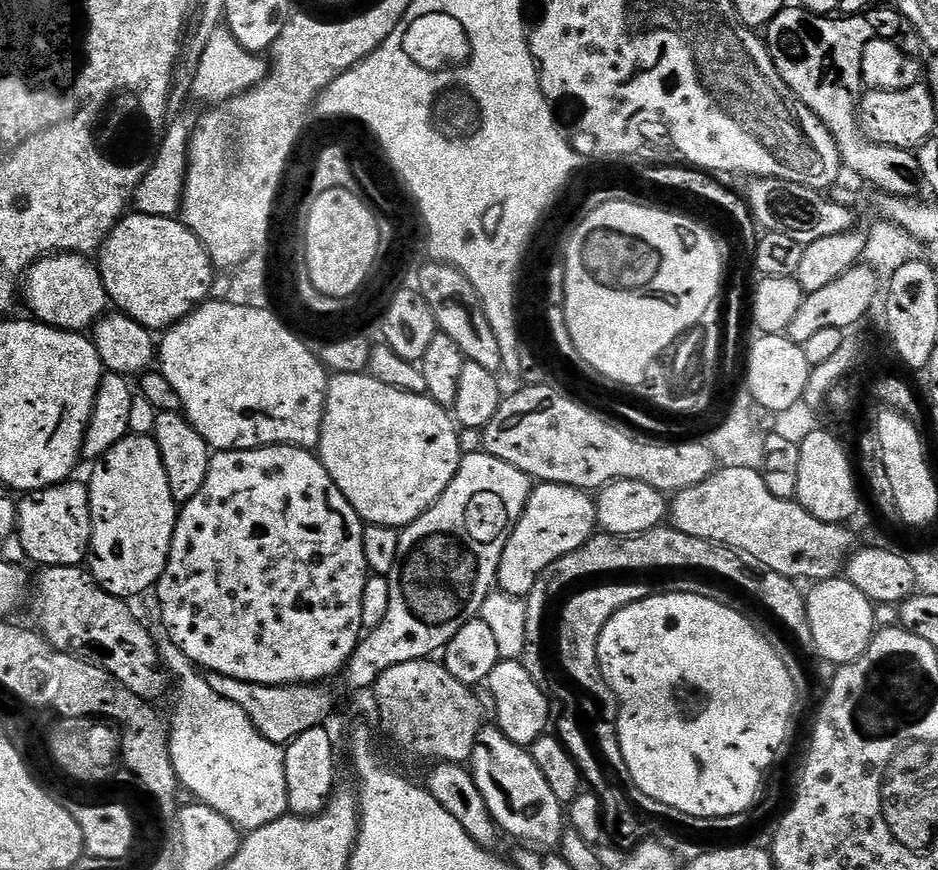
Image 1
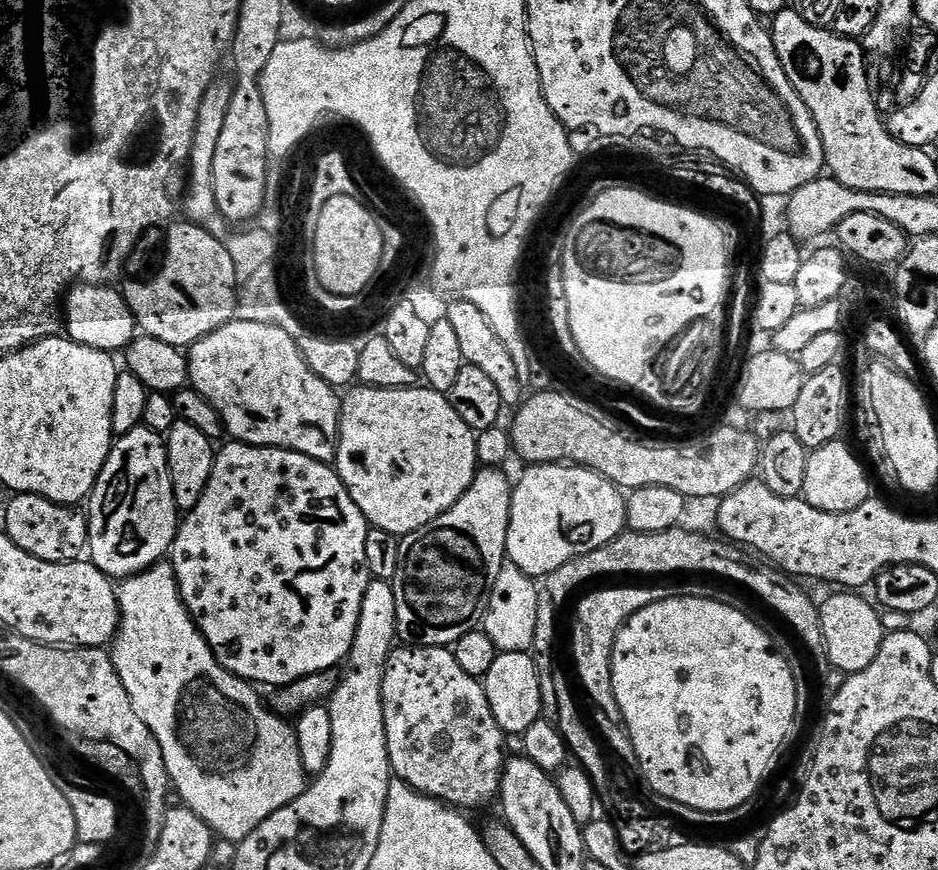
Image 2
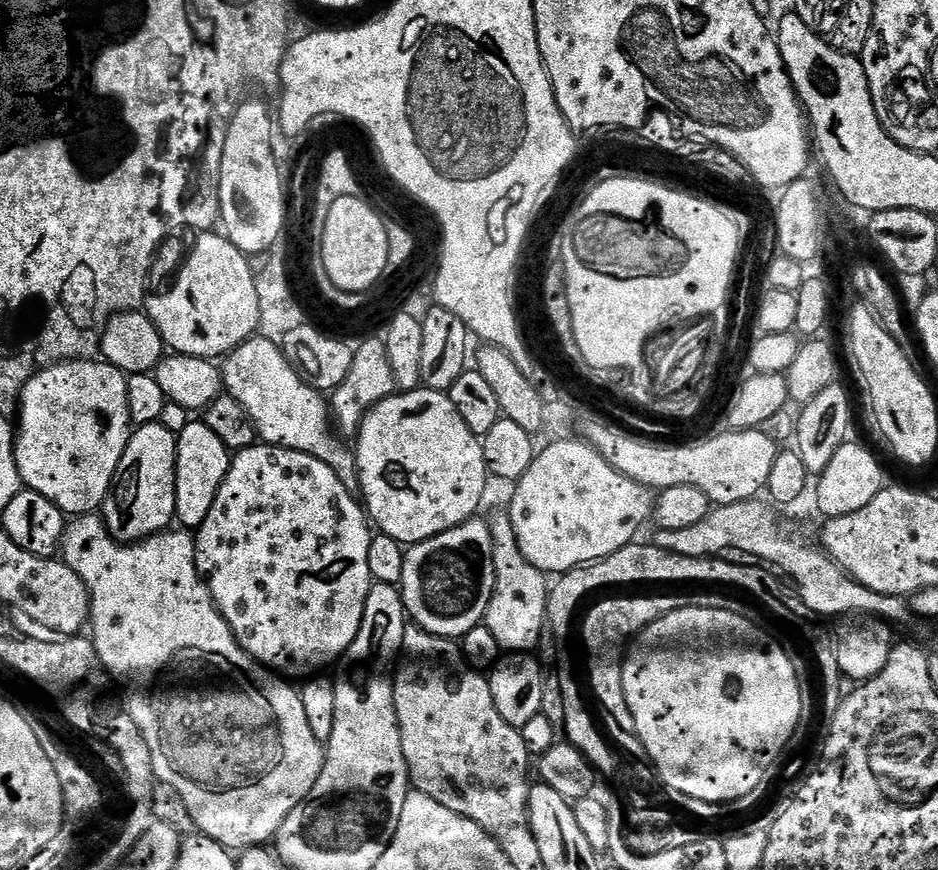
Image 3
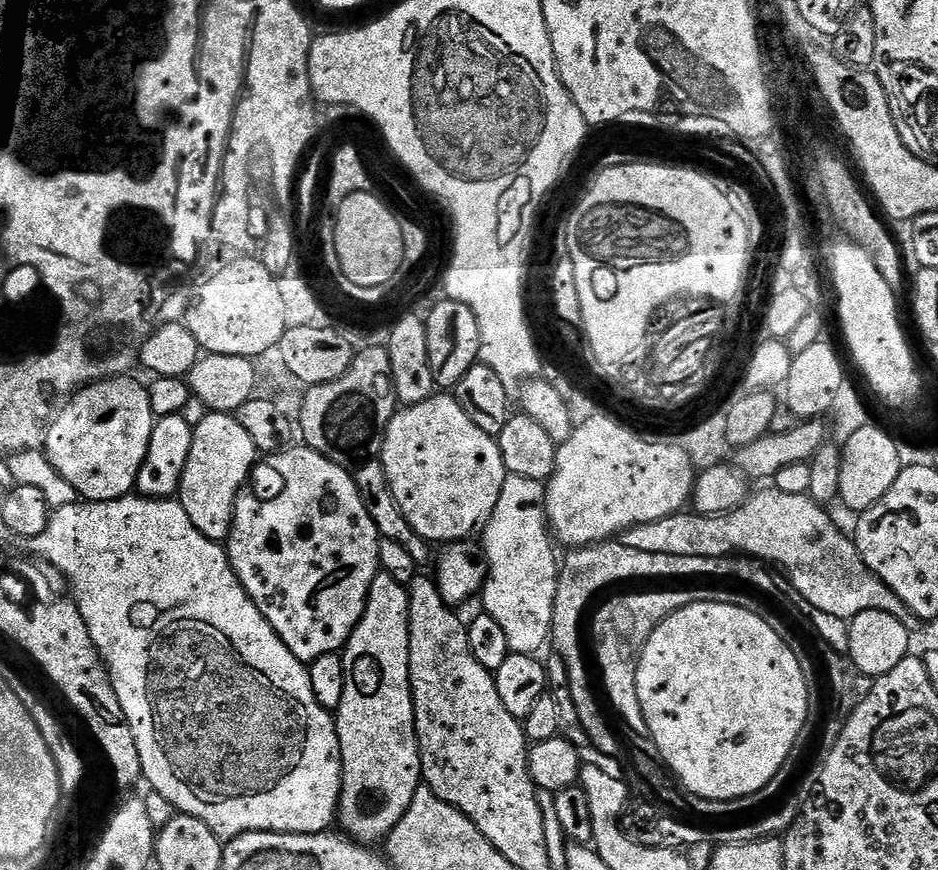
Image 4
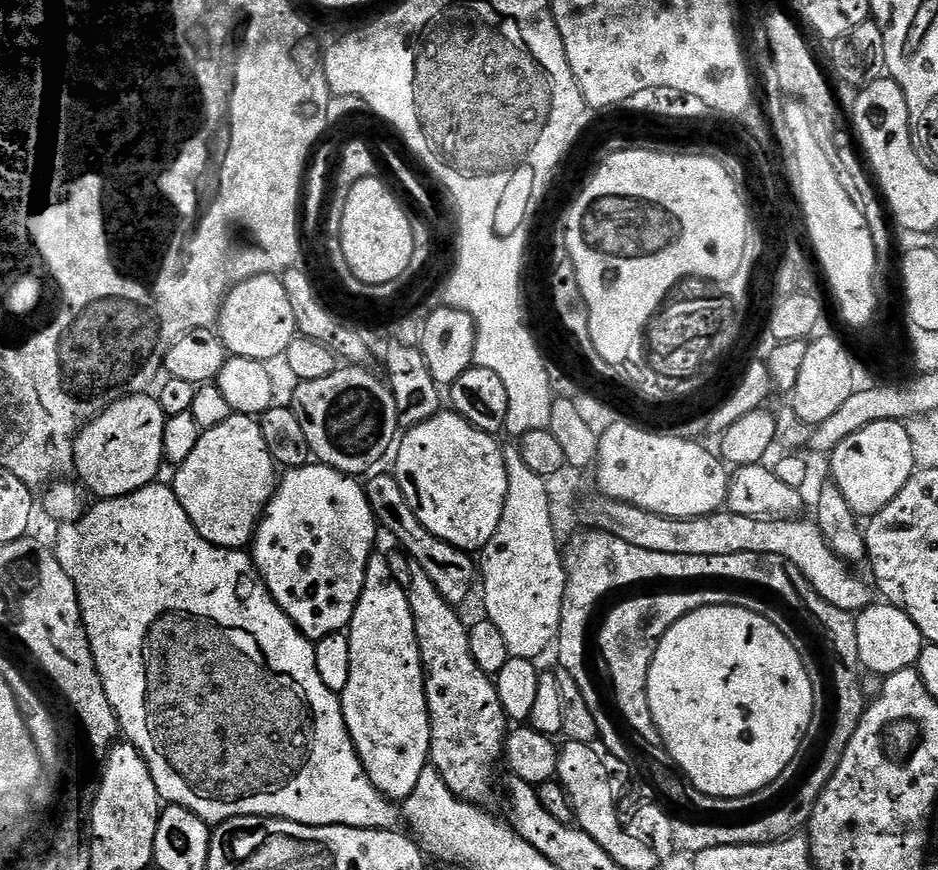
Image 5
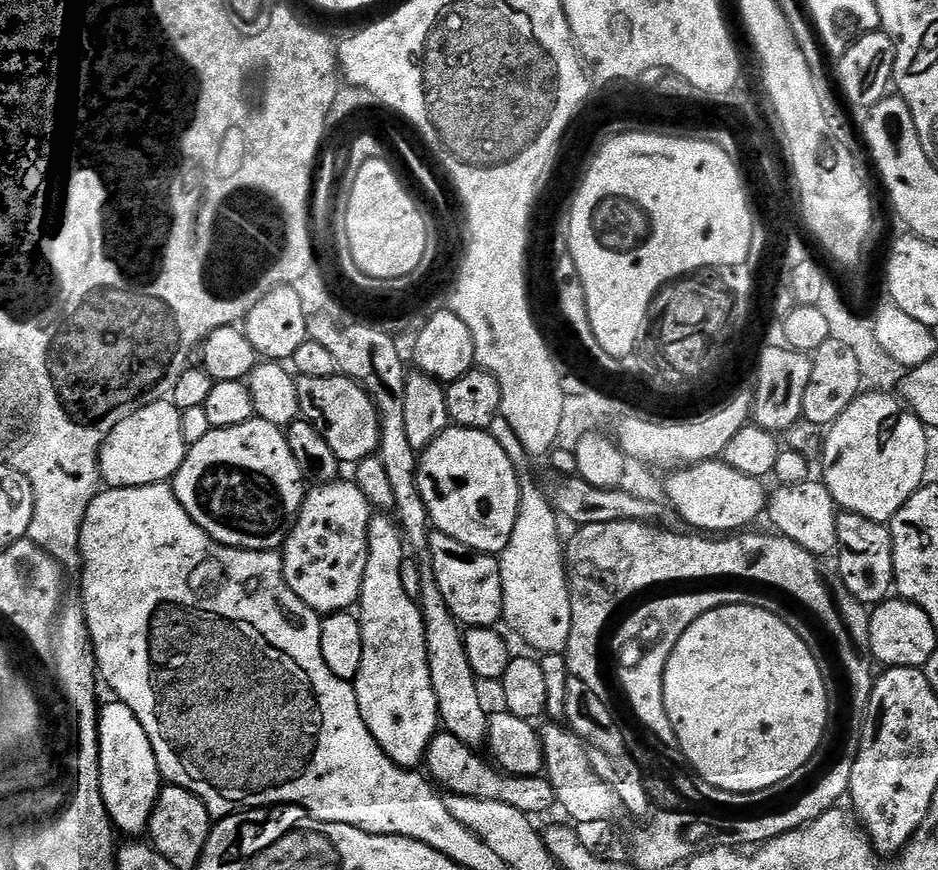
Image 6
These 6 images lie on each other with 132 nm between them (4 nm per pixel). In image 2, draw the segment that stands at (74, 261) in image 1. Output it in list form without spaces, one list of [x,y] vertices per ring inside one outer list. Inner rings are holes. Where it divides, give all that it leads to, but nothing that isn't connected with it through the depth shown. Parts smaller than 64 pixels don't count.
[[[77,283],[67,289],[62,308],[66,313],[67,339],[78,342],[82,346],[119,354],[119,352],[123,353],[138,335],[136,319],[119,287]]]

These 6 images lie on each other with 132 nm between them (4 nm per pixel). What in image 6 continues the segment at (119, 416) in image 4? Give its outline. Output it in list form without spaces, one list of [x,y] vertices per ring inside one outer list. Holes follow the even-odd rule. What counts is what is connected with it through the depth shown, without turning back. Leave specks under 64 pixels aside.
[[[167,399],[154,402],[150,406],[142,406],[130,418],[122,418],[114,430],[106,438],[106,442],[100,447],[100,479],[109,488],[133,488],[134,486],[146,486],[147,484],[162,484],[171,481],[176,471],[182,466],[186,445],[182,438],[182,422],[180,421],[180,409]]]

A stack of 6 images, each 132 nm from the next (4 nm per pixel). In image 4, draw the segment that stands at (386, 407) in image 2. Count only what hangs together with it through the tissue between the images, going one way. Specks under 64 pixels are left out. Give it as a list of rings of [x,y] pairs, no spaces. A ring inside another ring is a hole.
[[[434,394],[426,398],[426,402],[397,410],[390,418],[390,426],[386,426],[384,445],[378,459],[386,470],[386,482],[406,522],[410,522],[422,539],[436,546],[454,544],[458,540],[469,539],[473,535],[471,532],[479,533],[490,514],[494,514],[498,494],[502,494],[502,482],[510,475],[497,437],[486,434],[486,430],[478,430],[478,426],[470,422],[470,414],[462,410],[452,394]]]

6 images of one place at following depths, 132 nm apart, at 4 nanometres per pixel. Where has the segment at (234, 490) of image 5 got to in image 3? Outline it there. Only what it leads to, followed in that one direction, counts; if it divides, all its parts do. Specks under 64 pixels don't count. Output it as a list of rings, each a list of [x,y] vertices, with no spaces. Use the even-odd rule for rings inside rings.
[[[192,418],[192,421],[185,426],[184,429],[179,429],[178,435],[176,437],[176,514],[175,519],[177,521],[181,520],[183,527],[188,530],[195,530],[202,526],[202,522],[206,522],[206,514],[210,514],[210,506],[214,506],[214,498],[218,494],[218,490],[222,486],[222,482],[226,478],[226,474],[230,470],[232,465],[233,453],[226,446],[226,442],[222,442],[222,438],[218,438],[218,434],[214,434],[214,430],[210,430],[210,426],[204,424],[203,419]]]

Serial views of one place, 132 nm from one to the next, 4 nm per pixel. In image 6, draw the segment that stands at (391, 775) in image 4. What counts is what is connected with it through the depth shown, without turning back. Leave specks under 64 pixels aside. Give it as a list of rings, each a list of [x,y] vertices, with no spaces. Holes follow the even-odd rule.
[[[373,515],[368,523],[366,574],[362,578],[362,590],[358,601],[358,609],[360,608],[358,619],[362,630],[362,666],[358,666],[354,687],[362,722],[366,722],[378,746],[400,768],[412,770],[417,767],[416,763],[419,760],[421,763],[425,759],[428,745],[438,731],[440,715],[426,658],[424,615],[420,613],[419,603],[408,596],[402,586],[402,562],[405,559],[406,545],[395,519],[391,515]]]

